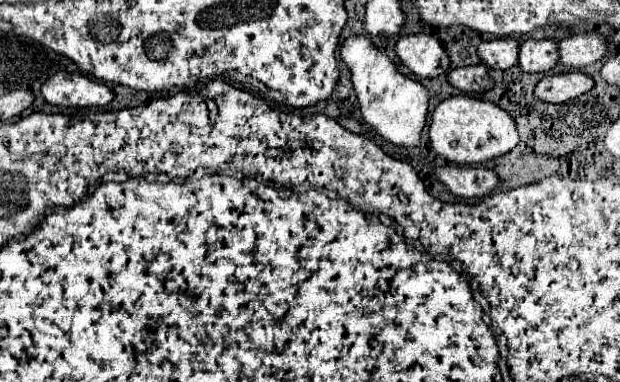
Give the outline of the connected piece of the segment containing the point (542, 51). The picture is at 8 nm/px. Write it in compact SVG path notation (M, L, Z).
M527 40L521 44L519 66L525 72L549 72L559 62L555 40Z

